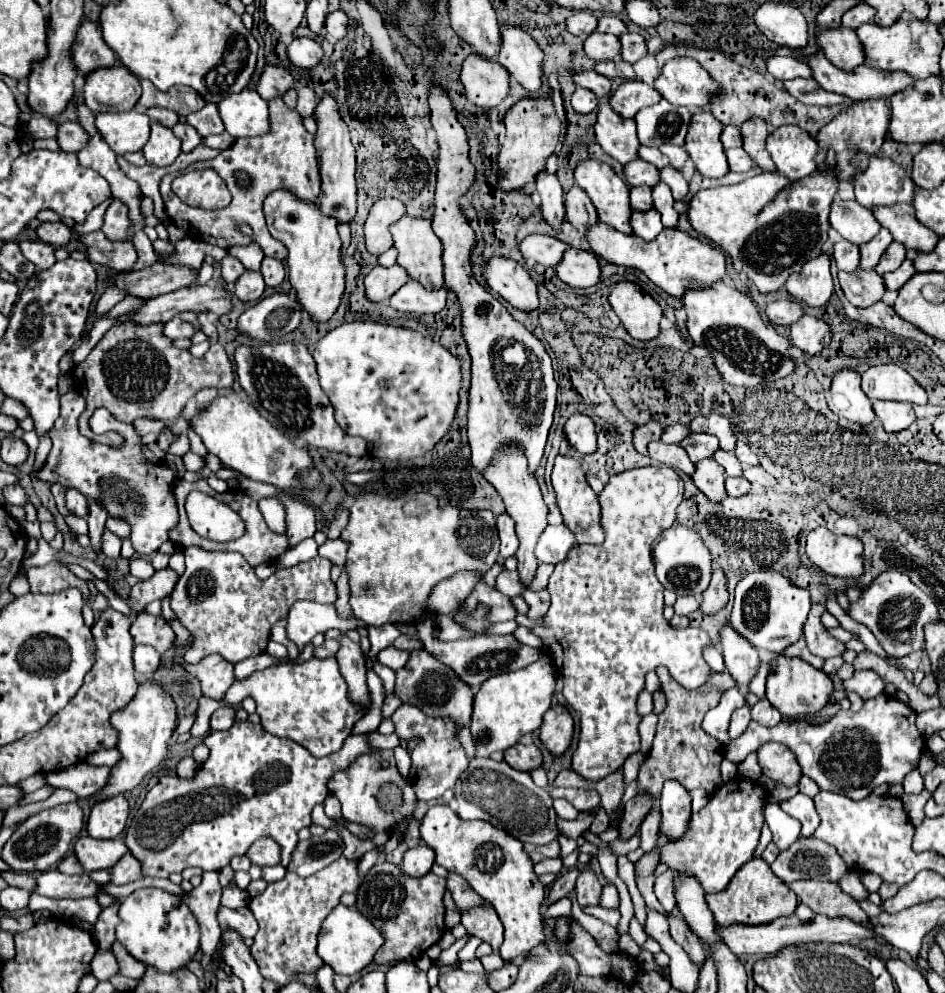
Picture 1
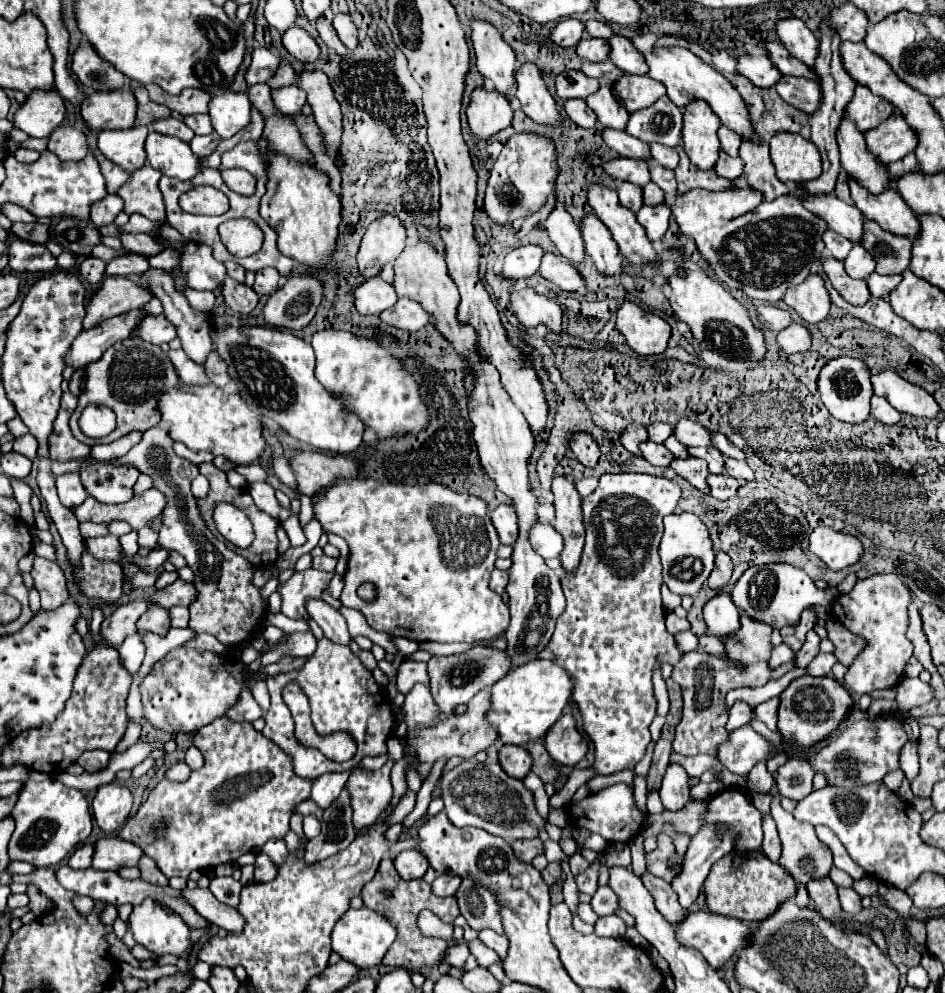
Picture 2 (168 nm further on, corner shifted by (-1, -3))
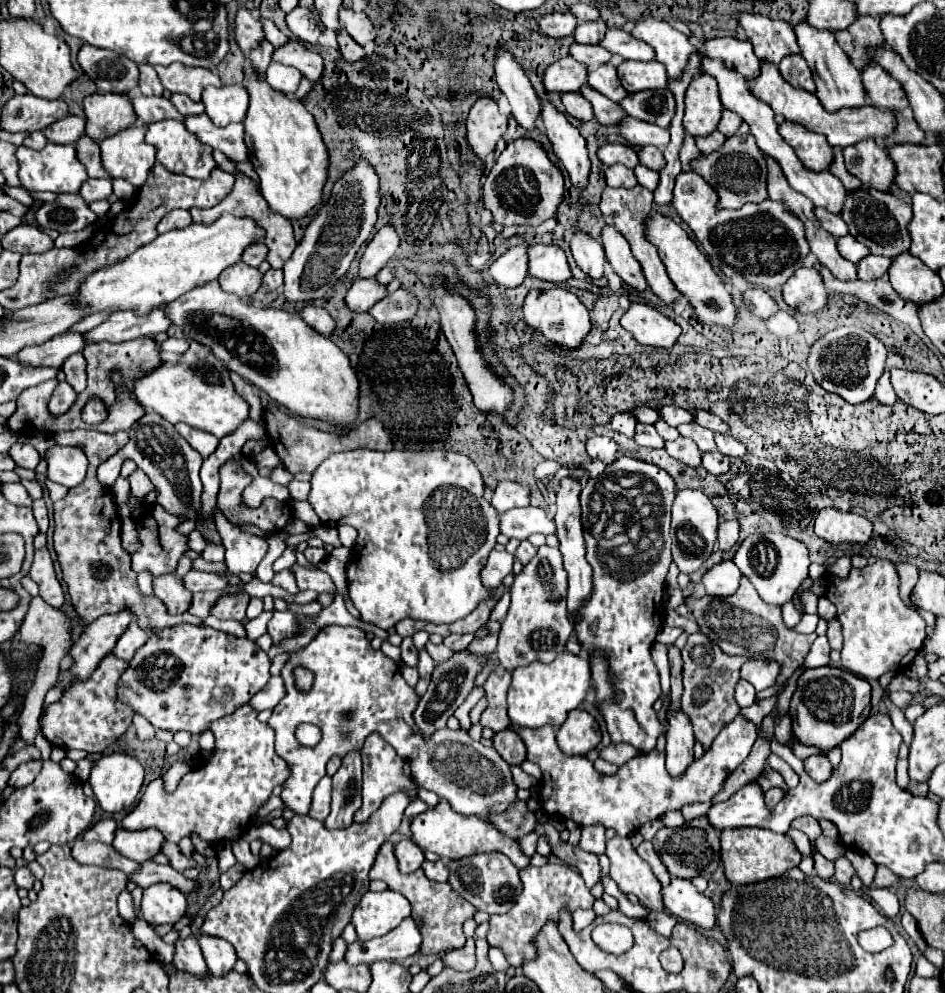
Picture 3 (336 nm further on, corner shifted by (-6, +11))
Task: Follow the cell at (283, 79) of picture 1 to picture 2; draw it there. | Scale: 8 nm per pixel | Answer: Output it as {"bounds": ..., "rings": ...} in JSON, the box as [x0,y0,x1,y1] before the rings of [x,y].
{"bounds":[246,49,280,85],"rings":[[[254,49],[252,53],[252,63],[246,73],[246,83],[256,85],[256,83],[268,83],[280,65],[280,57],[268,49]]]}

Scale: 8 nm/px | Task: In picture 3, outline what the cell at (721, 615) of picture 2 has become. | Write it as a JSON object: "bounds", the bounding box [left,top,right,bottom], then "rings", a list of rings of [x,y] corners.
{"bounds":[701,561,741,597],"rings":[[[721,561],[721,563],[713,565],[703,575],[701,583],[705,585],[705,591],[709,595],[727,597],[729,593],[735,593],[737,591],[739,579],[741,579],[741,571],[737,569],[737,565],[733,561]]]}

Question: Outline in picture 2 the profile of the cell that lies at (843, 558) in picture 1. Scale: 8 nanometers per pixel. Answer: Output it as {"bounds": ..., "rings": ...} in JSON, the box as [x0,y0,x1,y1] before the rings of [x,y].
{"bounds":[810,527,862,571],"rings":[[[816,527],[810,533],[810,551],[820,557],[832,571],[842,571],[862,557],[862,543],[850,533],[838,533],[830,527]]]}

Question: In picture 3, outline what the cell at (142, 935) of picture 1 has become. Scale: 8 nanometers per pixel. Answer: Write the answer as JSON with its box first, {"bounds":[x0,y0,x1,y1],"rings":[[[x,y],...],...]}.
{"bounds":[141,883,187,925],"rings":[[[157,883],[143,891],[141,917],[151,925],[175,925],[187,911],[185,895],[169,883]]]}

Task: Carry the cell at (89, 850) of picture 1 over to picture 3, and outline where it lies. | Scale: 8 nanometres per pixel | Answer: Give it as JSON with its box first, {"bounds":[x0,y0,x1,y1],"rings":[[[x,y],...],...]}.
{"bounds":[113,829,165,861],"rings":[[[117,829],[113,847],[121,855],[133,861],[149,861],[161,851],[163,843],[165,843],[165,837],[157,829],[143,829],[143,831]]]}

